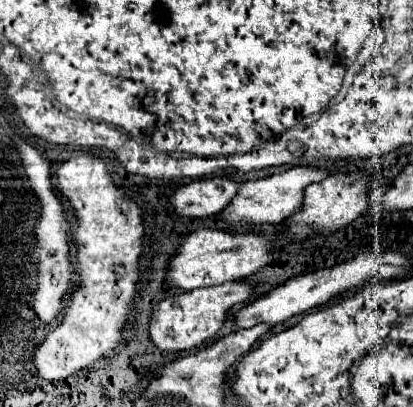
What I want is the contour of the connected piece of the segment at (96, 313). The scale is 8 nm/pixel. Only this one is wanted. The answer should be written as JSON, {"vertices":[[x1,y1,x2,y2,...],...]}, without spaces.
{"vertices":[[89,155,71,157,57,169,55,187,69,199,79,221,72,239,79,247,77,273,81,275,81,285,75,289,61,325,35,351,37,375,49,381,67,379,125,341,123,331,129,323,131,303,141,279,139,259,145,237,143,209,123,193,123,187,113,183,111,173,105,169,105,159]]}

